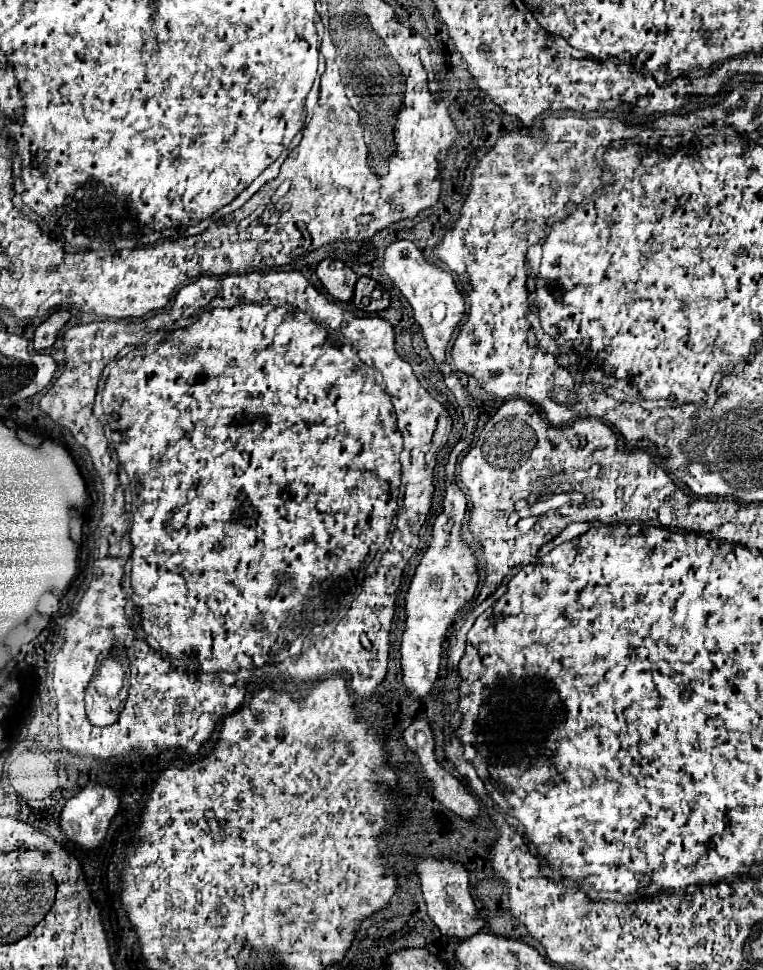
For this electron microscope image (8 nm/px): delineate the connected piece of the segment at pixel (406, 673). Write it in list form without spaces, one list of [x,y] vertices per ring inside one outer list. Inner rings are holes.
[[[461,439],[445,465],[445,497],[443,497],[443,509],[441,515],[433,523],[433,539],[423,555],[415,577],[411,581],[411,587],[407,591],[407,623],[401,643],[401,665],[403,665],[403,683],[409,689],[409,695],[413,699],[423,699],[429,695],[429,689],[433,687],[437,675],[439,675],[439,663],[441,663],[441,643],[445,639],[447,629],[453,623],[453,617],[463,611],[463,607],[471,601],[475,595],[479,573],[477,573],[477,557],[467,547],[467,543],[461,537],[461,525],[467,511],[467,499],[461,493],[461,489],[455,483],[453,471],[456,470],[455,459],[461,451],[469,447],[471,439]]]

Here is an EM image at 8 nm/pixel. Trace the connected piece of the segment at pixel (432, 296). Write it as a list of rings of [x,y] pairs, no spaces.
[[[395,241],[385,251],[385,273],[391,277],[395,287],[405,295],[405,299],[413,307],[413,317],[419,323],[427,349],[437,365],[445,363],[445,351],[451,341],[451,335],[455,327],[459,325],[463,313],[465,313],[465,301],[461,293],[455,287],[455,281],[449,271],[443,271],[441,267],[427,263],[421,249],[411,241]]]

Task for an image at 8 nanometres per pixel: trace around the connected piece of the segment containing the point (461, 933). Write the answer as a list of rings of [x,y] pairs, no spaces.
[[[419,859],[417,871],[421,879],[423,897],[427,901],[429,917],[439,927],[441,935],[463,941],[487,927],[487,921],[479,919],[475,903],[469,895],[469,873],[465,871],[463,865],[451,863],[449,859]]]

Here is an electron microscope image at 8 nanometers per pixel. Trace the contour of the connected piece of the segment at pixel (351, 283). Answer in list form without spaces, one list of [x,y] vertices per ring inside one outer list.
[[[323,259],[317,267],[317,277],[321,285],[329,291],[331,297],[337,301],[351,301],[353,299],[353,289],[357,283],[357,275],[345,267],[337,259]]]

